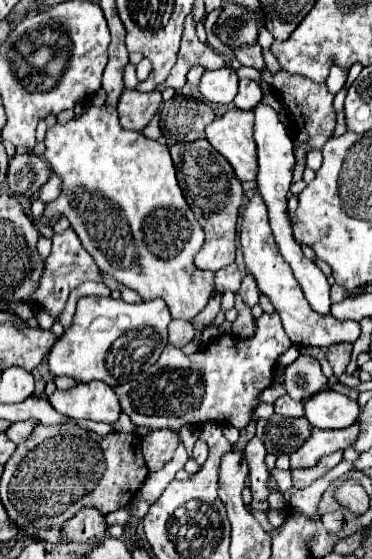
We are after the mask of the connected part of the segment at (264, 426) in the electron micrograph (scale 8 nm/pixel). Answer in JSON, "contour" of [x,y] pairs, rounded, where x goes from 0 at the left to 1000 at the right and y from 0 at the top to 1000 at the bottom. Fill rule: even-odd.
{"contour":[[[747,741],[694,751],[688,758],[688,780],[710,791],[715,805],[742,816],[753,816],[753,809],[785,812],[801,798],[812,798],[812,791],[823,791],[833,769],[839,762],[823,748],[763,748]]]}

